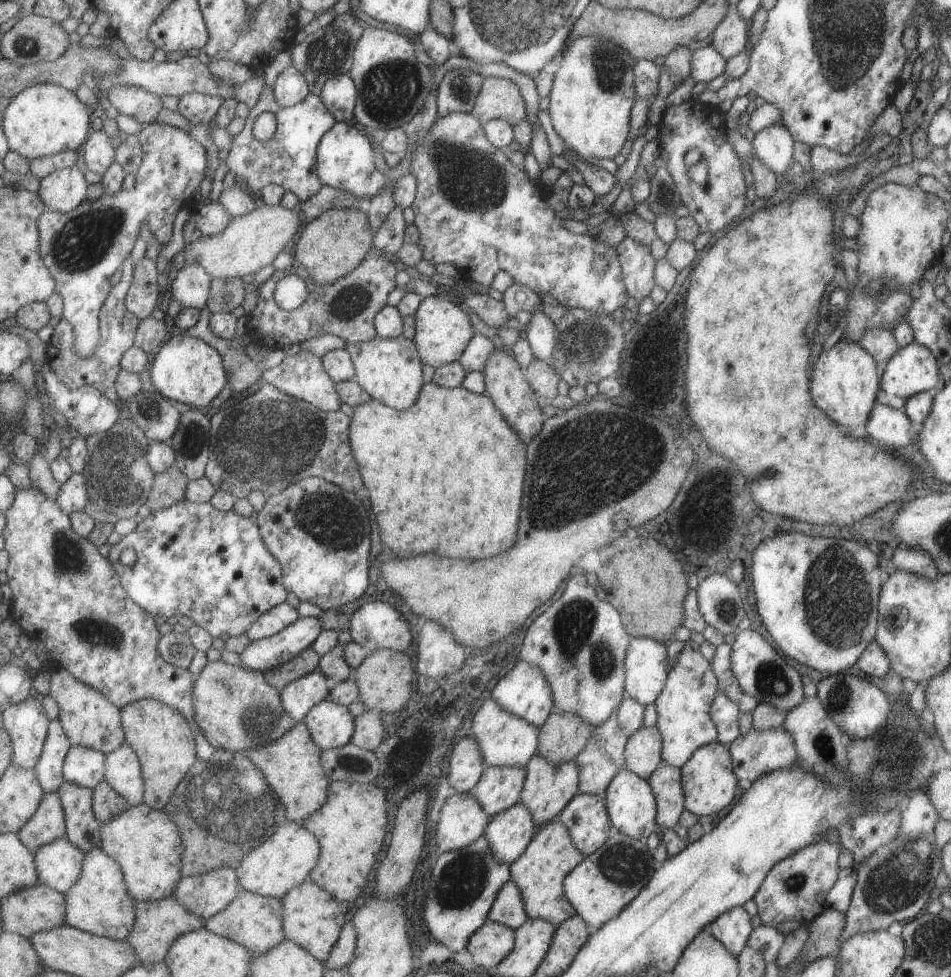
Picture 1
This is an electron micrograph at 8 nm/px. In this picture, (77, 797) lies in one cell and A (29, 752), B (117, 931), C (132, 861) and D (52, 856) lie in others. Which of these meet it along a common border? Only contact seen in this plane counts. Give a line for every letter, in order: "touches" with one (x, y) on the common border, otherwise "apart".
A: apart
B: touches (93, 849)
C: touches (100, 833)
D: touches (75, 845)

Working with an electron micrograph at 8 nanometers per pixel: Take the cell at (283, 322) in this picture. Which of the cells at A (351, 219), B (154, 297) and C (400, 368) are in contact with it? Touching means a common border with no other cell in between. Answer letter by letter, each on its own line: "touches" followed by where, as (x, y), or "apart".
A: touches (325, 283)
B: apart
C: touches (363, 342)

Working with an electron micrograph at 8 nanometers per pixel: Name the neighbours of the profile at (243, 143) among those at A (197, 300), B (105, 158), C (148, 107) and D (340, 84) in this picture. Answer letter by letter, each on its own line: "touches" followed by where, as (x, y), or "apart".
A: apart
B: apart
C: apart
D: touches (328, 109)

